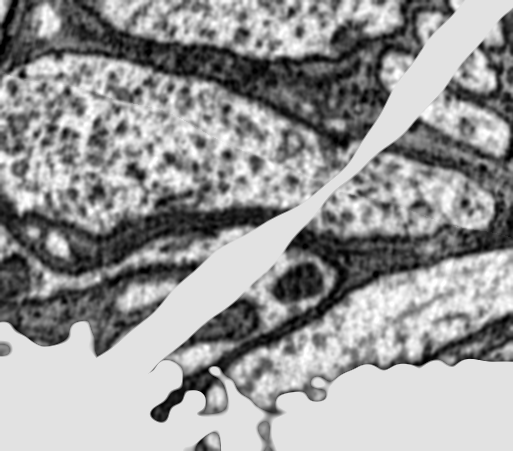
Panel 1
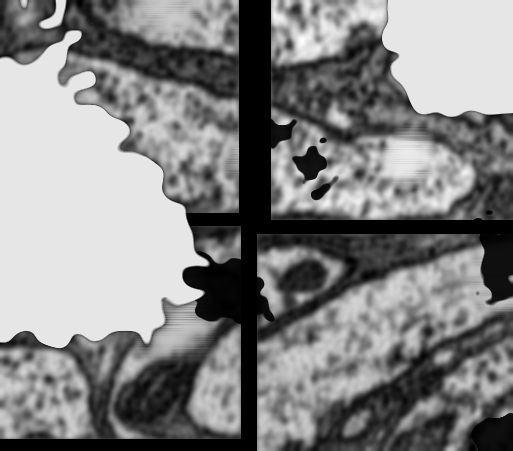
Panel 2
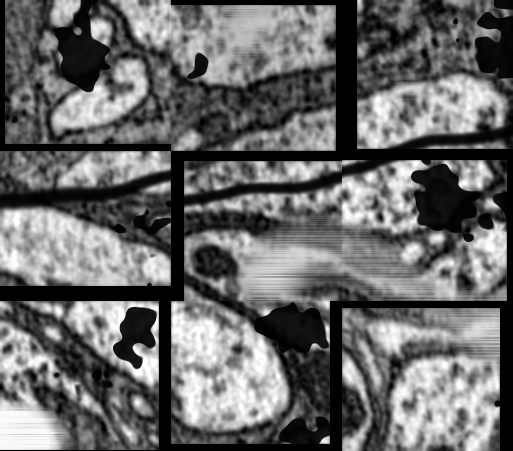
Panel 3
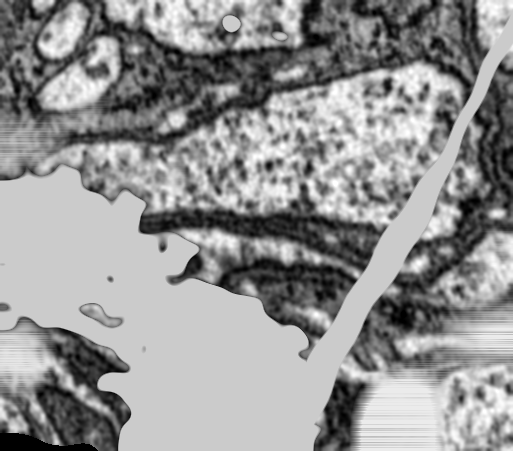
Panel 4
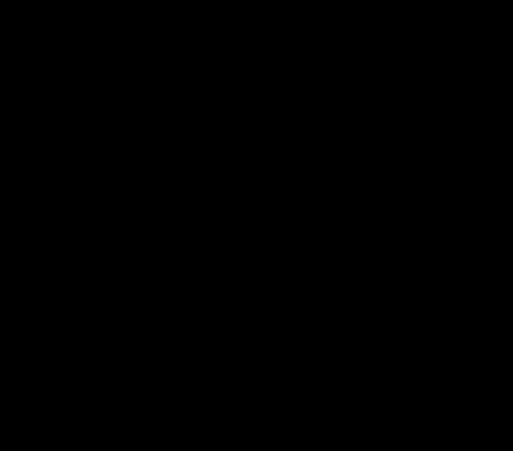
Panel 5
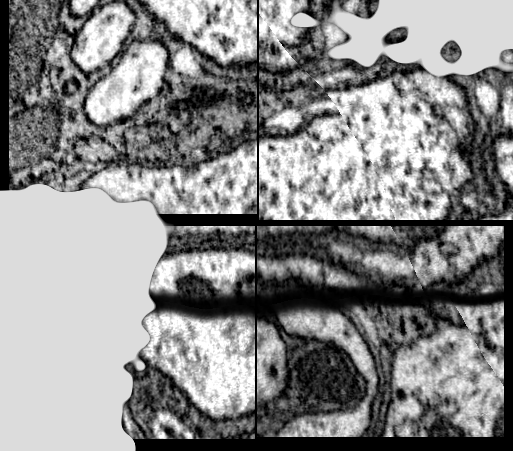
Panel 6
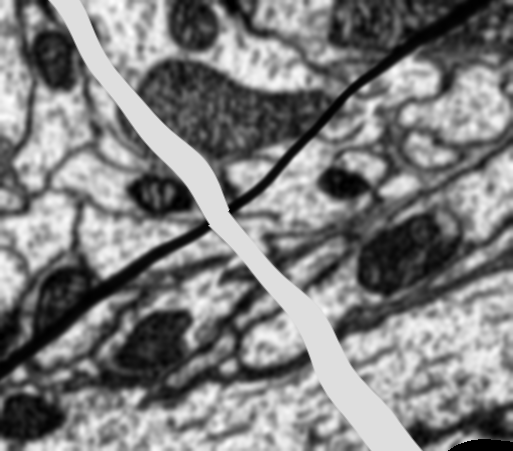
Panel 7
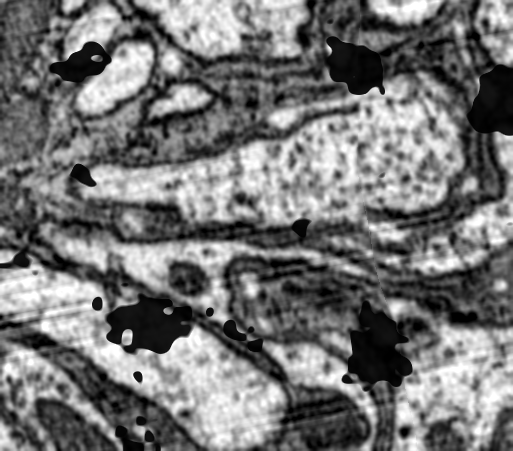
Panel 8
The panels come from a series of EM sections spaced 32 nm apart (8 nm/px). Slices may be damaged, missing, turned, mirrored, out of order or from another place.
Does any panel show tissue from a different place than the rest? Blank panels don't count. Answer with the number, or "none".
7

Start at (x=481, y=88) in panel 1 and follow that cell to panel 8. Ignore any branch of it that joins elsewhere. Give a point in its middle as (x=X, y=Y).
(x=92, y=32)

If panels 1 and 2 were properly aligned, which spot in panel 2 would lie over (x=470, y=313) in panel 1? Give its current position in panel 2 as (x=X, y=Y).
(x=468, y=309)

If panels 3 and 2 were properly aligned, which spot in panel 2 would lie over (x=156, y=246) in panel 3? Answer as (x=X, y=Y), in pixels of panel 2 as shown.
(x=352, y=287)

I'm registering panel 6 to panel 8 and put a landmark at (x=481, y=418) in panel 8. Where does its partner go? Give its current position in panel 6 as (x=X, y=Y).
(x=481, y=413)

